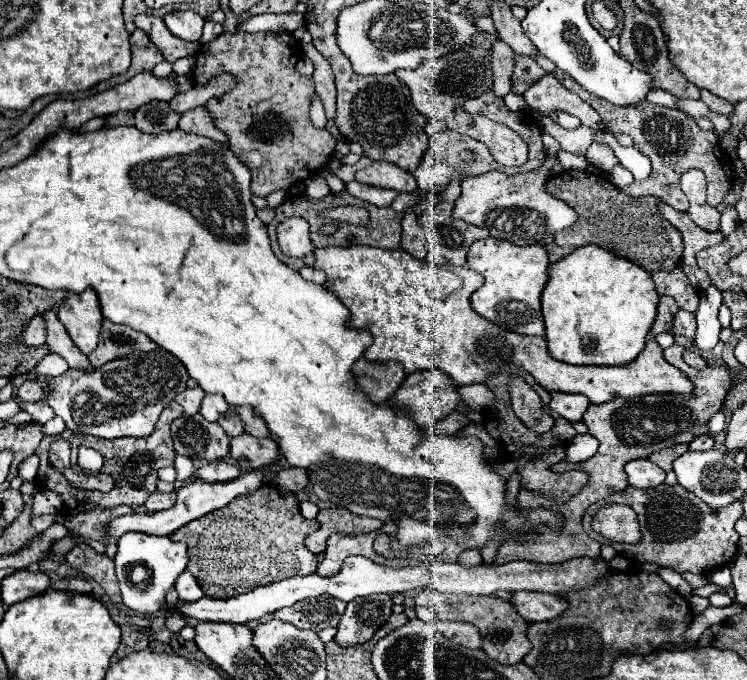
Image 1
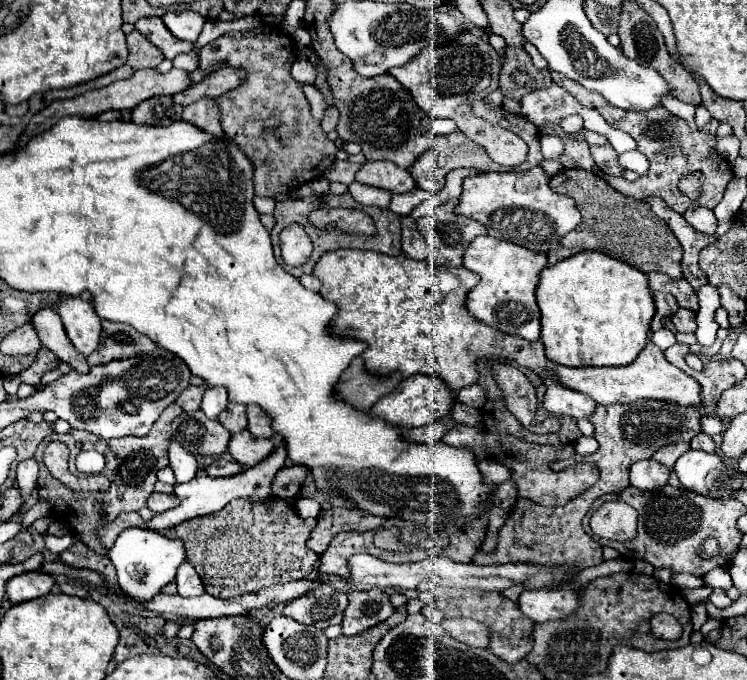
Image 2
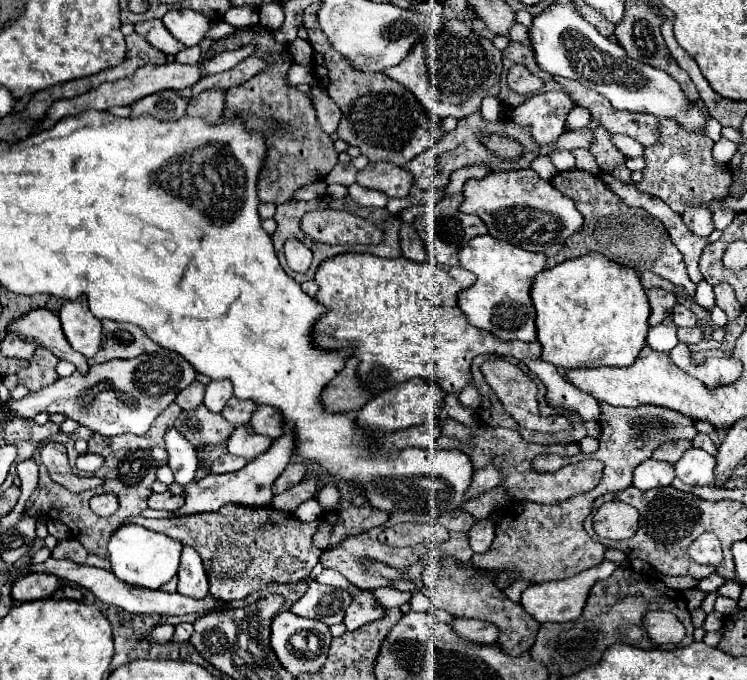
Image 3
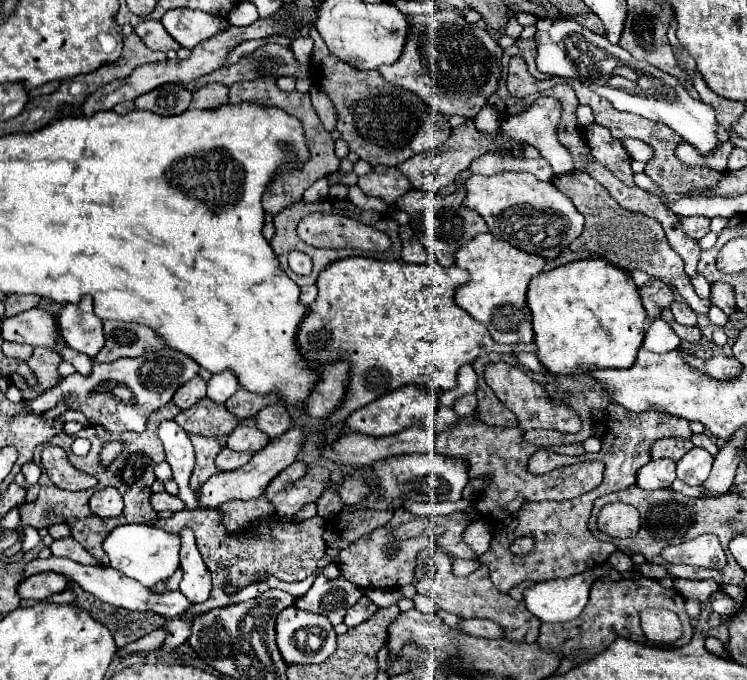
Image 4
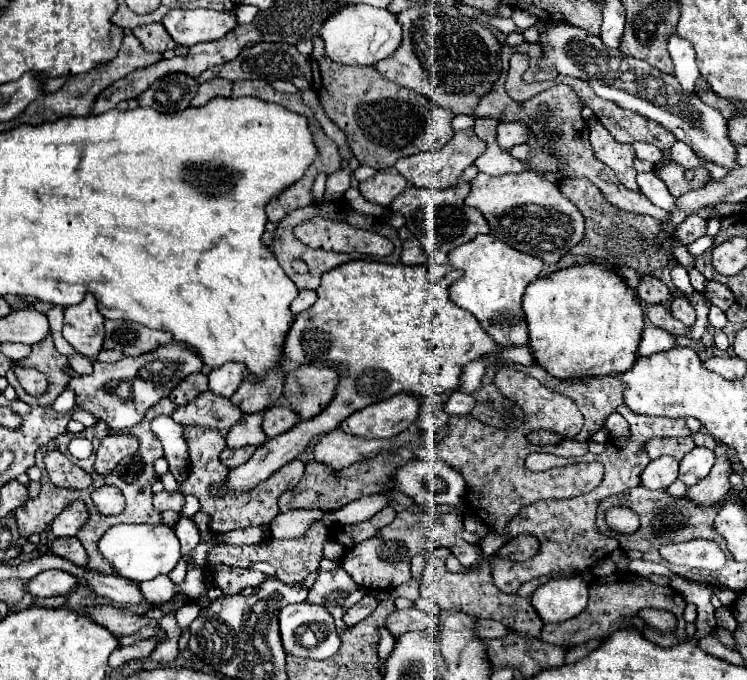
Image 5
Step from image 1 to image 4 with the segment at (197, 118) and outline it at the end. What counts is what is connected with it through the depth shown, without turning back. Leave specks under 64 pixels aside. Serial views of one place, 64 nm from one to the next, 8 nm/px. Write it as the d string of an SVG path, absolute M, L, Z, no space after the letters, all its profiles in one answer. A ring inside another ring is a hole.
M208 84L194 92L190 108L216 108L220 104L228 102L228 86L224 84Z

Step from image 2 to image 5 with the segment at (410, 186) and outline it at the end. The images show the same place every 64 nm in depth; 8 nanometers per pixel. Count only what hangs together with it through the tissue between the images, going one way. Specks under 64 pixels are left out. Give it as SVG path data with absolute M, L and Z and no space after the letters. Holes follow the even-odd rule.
M396 168L380 170L374 178L360 182L360 194L380 206L388 206L404 188L408 186L406 178L396 172Z

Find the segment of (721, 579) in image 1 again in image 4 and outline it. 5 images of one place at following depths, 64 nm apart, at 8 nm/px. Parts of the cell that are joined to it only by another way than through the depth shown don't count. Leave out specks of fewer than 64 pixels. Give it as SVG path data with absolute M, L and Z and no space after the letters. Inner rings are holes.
M670 576L674 580L674 588L688 600L696 600L700 604L704 604L716 590L718 584L714 580L686 580L686 578L678 578L678 576Z

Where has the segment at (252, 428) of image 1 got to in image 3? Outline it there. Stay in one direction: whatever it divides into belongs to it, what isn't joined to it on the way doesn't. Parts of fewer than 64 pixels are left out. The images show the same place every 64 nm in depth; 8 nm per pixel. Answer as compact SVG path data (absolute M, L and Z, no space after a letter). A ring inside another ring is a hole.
M258 406L256 412L252 414L250 420L254 432L264 434L268 438L278 438L284 432L284 416L280 416L280 412L276 412L276 408L272 406Z

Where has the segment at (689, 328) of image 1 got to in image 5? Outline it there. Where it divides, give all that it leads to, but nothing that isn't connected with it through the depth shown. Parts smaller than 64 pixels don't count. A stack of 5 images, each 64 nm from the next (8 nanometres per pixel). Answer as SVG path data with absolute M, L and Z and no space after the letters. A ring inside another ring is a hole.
M676 296L670 304L670 312L674 318L678 318L680 322L684 322L686 326L692 326L696 316L694 316L694 308L692 304L688 304L688 300L684 296Z

